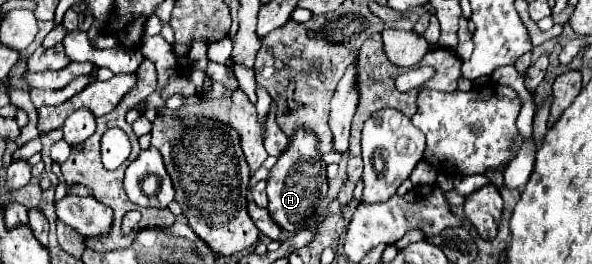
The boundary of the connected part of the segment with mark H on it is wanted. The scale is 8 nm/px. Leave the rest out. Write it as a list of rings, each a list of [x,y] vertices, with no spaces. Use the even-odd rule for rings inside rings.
[[[296,129],[290,139],[288,149],[278,157],[276,165],[268,177],[268,211],[272,219],[288,233],[296,233],[298,227],[306,225],[316,215],[316,205],[326,197],[328,191],[328,177],[326,177],[326,163],[320,159],[318,149],[320,139],[312,133],[312,129]]]

